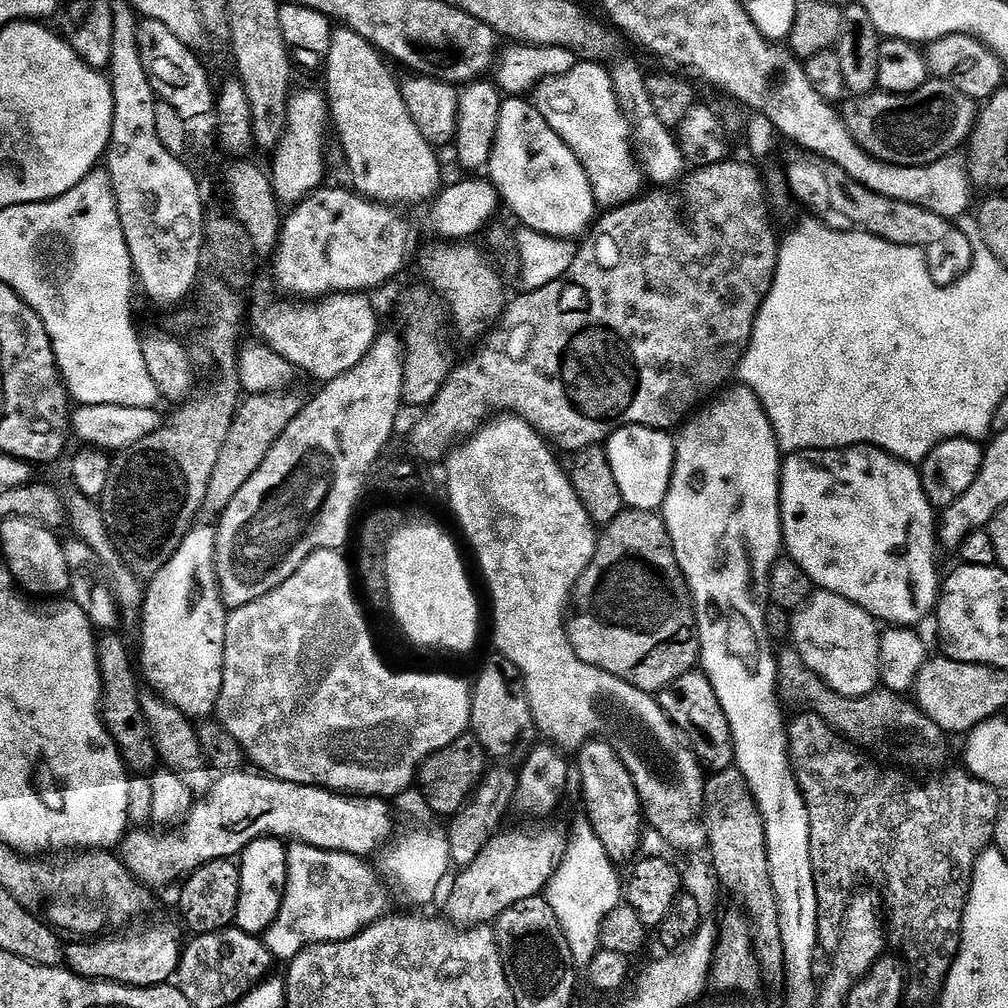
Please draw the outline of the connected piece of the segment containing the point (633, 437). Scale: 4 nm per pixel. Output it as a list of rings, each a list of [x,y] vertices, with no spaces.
[[[626,424],[615,431],[606,441],[606,451],[610,470],[614,470],[614,480],[618,482],[618,490],[622,490],[622,498],[629,509],[638,512],[656,512],[663,509],[664,499],[674,483],[676,471],[676,445],[677,441],[672,440],[667,431],[658,428],[643,428],[640,424]]]

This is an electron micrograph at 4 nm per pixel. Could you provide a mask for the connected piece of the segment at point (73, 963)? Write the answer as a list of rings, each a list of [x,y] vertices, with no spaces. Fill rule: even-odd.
[[[156,924],[146,929],[144,936],[120,934],[115,937],[117,940],[100,938],[95,942],[69,943],[66,948],[67,967],[84,980],[107,980],[109,984],[125,984],[131,988],[153,988],[167,984],[175,977],[180,965],[181,925],[177,924]]]

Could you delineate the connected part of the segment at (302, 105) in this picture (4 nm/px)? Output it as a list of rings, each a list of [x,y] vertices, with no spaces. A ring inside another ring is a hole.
[[[304,88],[293,91],[288,98],[288,128],[280,145],[271,153],[270,175],[274,194],[281,205],[295,206],[302,203],[325,183],[324,143],[330,136],[330,103],[325,89]]]

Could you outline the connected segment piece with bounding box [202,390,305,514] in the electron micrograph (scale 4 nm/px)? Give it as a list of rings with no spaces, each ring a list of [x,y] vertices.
[[[285,390],[249,395],[237,407],[236,416],[232,420],[226,438],[226,446],[222,446],[218,454],[218,462],[214,466],[214,474],[210,474],[208,479],[208,491],[204,493],[202,501],[205,509],[209,508],[213,514],[224,511],[225,506],[234,498],[234,494],[238,494],[238,490],[242,490],[242,486],[250,482],[258,466],[262,466],[266,454],[270,454],[270,450],[276,445],[278,438],[286,430],[286,426],[294,422],[294,418],[304,409],[304,405],[305,401],[300,400],[296,390]]]

